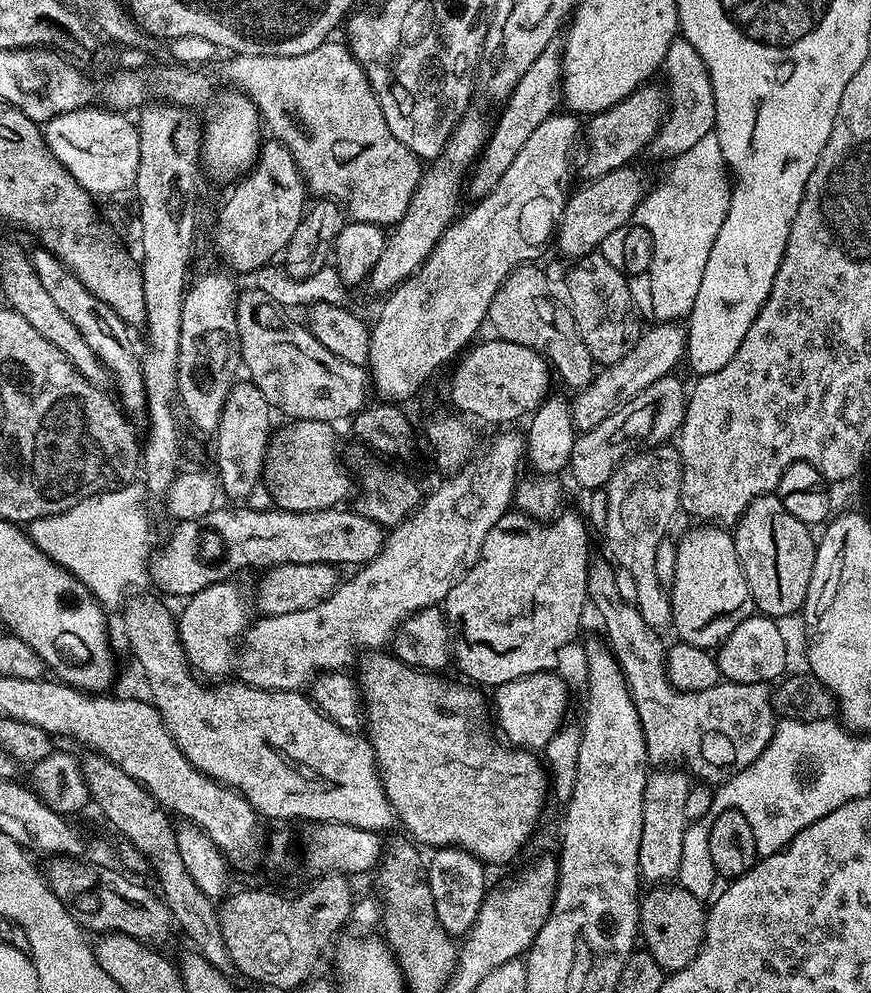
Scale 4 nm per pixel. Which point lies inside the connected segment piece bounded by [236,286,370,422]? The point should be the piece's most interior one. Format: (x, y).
(297, 375)

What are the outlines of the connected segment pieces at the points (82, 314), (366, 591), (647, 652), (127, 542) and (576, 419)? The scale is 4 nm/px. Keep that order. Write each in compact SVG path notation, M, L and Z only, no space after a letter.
M36 246L36 249L31 249L30 257L34 272L43 289L50 294L51 300L58 306L58 309L62 310L78 328L87 345L104 364L111 383L116 383L114 396L124 415L132 422L143 421L148 410L146 386L140 369L141 357L138 352L136 356L135 350L128 345L129 325L125 324L122 318L118 318L116 311L106 302L102 302L102 298L98 298L90 290L86 290L86 286L80 279L50 250L46 250L43 246Z
M500 430L496 437L489 442L488 445L483 448L482 451L475 458L468 461L459 472L449 475L432 493L425 495L421 499L420 507L416 509L412 515L404 519L404 521L395 528L391 529L385 535L384 545L382 550L378 553L369 564L357 567L356 572L352 577L345 579L343 583L337 587L336 591L332 593L331 597L324 601L322 604L317 604L314 608L307 608L301 612L295 612L294 614L278 614L277 616L265 616L259 617L260 621L253 623L251 627L245 631L242 637L242 643L238 648L238 655L234 665L235 671L240 672L239 679L245 684L249 684L251 688L261 688L262 690L270 690L271 692L299 692L305 687L313 678L320 675L321 672L338 672L347 669L347 664L355 665L358 660L356 651L367 653L369 650L380 650L385 647L391 641L395 631L400 627L403 620L408 616L413 616L418 610L423 608L434 608L443 602L448 597L448 592L455 586L457 582L466 575L474 566L474 562L480 557L480 551L482 550L482 542L486 538L486 534L490 534L490 530L494 526L494 522L498 522L498 518L505 516L508 511L513 507L514 497L516 494L516 482L518 479L518 473L522 468L522 461L526 456L526 440L523 435L520 436L516 432L508 432L512 430Z
M593 559L588 565L588 598L591 607L600 611L600 620L608 635L607 647L612 649L612 655L620 663L620 671L624 673L624 681L632 695L632 705L638 710L638 722L642 722L649 761L656 766L683 766L693 777L696 775L711 786L723 784L735 772L741 772L754 763L776 733L778 716L772 713L772 704L768 701L769 685L721 682L710 686L710 690L679 692L668 681L668 671L664 668L666 644L656 637L659 635L653 629L646 626L635 603L620 598L616 585L616 568L607 559L604 560Z
M136 487L114 488L97 496L87 496L62 515L43 516L30 525L32 541L55 564L71 572L108 610L119 609L125 603L128 587L136 588L149 579L148 520L139 504L146 492L143 487Z
M656 322L653 328L645 327L629 352L613 364L601 367L591 382L571 397L572 424L577 433L590 430L602 422L602 418L610 418L614 410L618 410L630 398L642 394L646 386L658 382L658 378L675 373L676 363L686 354L686 332L676 322Z

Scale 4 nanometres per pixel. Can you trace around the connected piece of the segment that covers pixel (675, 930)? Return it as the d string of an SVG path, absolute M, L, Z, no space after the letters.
M665 882L659 886L649 887L639 897L639 902L638 932L642 937L643 947L655 958L658 966L668 974L690 966L690 962L694 962L694 958L700 953L704 941L708 921L705 901L694 898L694 894L681 888L679 883Z

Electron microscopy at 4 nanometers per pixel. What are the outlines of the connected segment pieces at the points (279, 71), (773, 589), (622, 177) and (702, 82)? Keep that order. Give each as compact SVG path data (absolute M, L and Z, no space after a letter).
M325 42L306 54L236 54L221 66L220 72L256 106L261 121L284 144L300 170L307 191L313 197L335 200L352 220L394 226L406 214L410 198L422 175L422 164L386 126L382 106L370 86L364 67L354 58L347 43Z
M775 494L759 496L746 506L746 510L734 524L736 553L752 595L752 603L763 615L773 618L792 616L804 607L804 599L810 586L810 578L814 574L814 558L816 557L817 537L812 536L813 529L807 524L798 522L786 506L782 506L780 497Z
M636 166L610 170L610 174L589 179L587 183L585 188L577 192L575 189L569 195L554 237L555 247L560 247L561 254L571 258L595 253L603 240L610 239L616 231L619 233L635 217L636 208L646 191L644 176Z
M683 38L670 42L670 50L666 50L666 58L662 65L662 76L668 79L666 96L670 101L670 111L665 115L660 129L650 143L650 152L656 156L675 158L686 154L690 146L694 146L706 134L714 131L716 111L714 110L714 90L710 86L710 78L706 70L706 62Z

